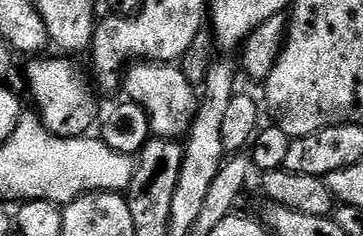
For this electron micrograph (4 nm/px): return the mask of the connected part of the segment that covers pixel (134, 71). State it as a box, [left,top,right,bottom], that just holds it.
[122,62,198,138]

